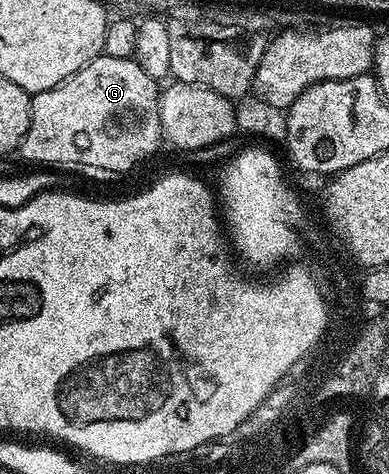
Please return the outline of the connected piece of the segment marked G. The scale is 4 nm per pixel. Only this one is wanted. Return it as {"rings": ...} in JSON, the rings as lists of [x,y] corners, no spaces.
{"rings":[[[101,53],[53,90],[44,90],[33,97],[32,119],[22,143],[22,155],[28,162],[37,162],[35,165],[40,168],[109,170],[120,174],[135,162],[150,157],[162,143],[160,95],[157,79],[150,77],[139,62]]]}

